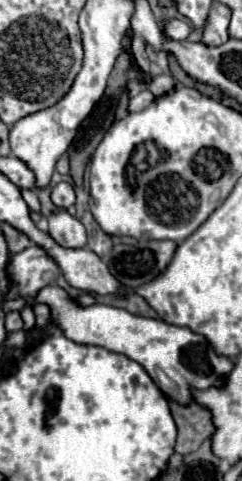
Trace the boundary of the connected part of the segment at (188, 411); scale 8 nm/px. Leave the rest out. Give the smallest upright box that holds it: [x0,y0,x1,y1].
[171,402,215,454]

